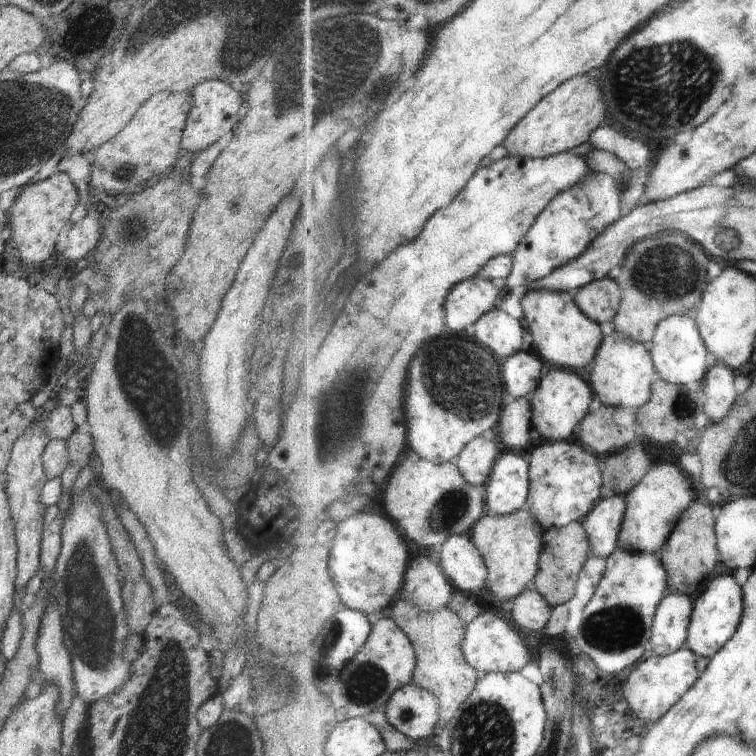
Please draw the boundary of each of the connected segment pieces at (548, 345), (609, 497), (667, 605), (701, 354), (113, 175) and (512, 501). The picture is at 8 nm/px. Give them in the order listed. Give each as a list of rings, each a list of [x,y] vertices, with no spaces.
[[[531,290],[522,296],[522,305],[528,330],[533,336],[531,349],[545,362],[558,368],[578,373],[588,370],[589,373],[606,336],[602,332],[602,326],[580,308],[576,296],[568,290]]]
[[[607,494],[588,515],[584,526],[590,534],[593,554],[609,559],[619,547],[624,520],[628,514],[628,500],[622,494]]]
[[[671,592],[660,603],[652,629],[655,655],[671,655],[687,646],[695,604],[690,595]]]
[[[670,316],[668,320],[664,320],[664,324],[660,324],[660,328],[656,330],[652,356],[656,360],[656,368],[662,378],[680,386],[702,380],[710,368],[706,342],[700,334],[698,324],[690,316]]]
[[[157,92],[134,114],[122,132],[95,150],[90,184],[92,188],[105,190],[109,196],[130,194],[130,189],[145,182],[152,183],[183,153],[181,148],[184,123],[192,108],[192,93]]]
[[[504,454],[496,462],[488,486],[488,515],[512,514],[528,504],[531,462],[518,454]]]

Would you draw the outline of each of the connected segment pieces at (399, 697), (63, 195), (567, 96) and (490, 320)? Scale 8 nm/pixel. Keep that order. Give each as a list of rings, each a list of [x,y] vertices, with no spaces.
[[[420,686],[400,688],[386,706],[386,710],[388,720],[417,743],[422,743],[428,736],[432,738],[440,720],[438,698]]]
[[[56,173],[44,180],[29,184],[8,211],[8,224],[21,261],[40,266],[57,250],[56,239],[60,230],[69,227],[70,215],[78,204],[78,188],[66,173]]]
[[[576,78],[556,90],[552,96],[546,96],[532,112],[526,116],[506,140],[510,154],[524,158],[546,158],[558,153],[567,153],[574,148],[590,142],[595,132],[607,122],[604,100],[600,86],[588,78]]]
[[[501,309],[488,312],[475,324],[477,340],[502,359],[518,354],[524,348],[526,328],[520,319]]]

